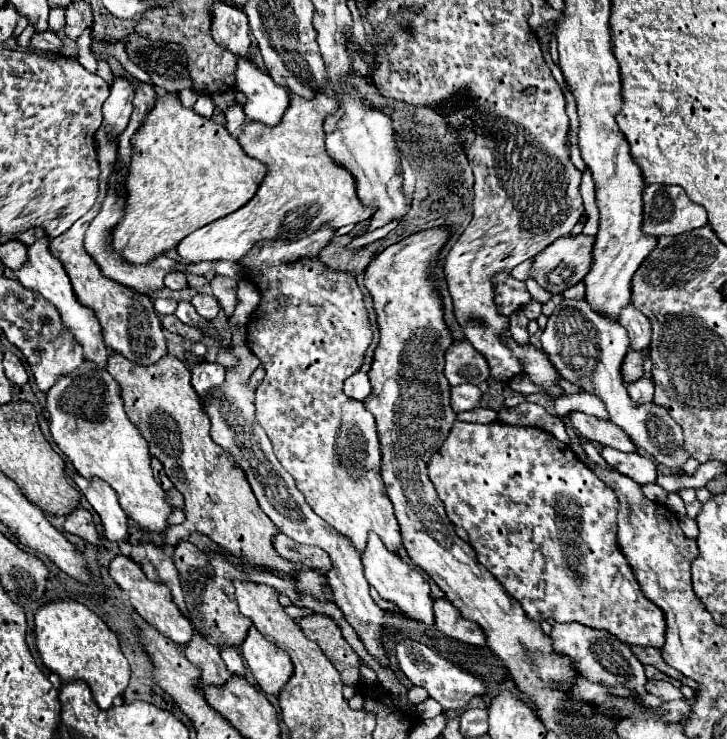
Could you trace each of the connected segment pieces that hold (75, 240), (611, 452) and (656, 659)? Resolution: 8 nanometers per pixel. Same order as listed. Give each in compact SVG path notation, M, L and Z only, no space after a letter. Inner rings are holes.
M102 124L96 130L96 148L98 148L98 162L102 166L100 196L98 196L96 204L82 218L78 218L78 222L68 232L50 240L50 252L62 262L64 270L70 274L72 286L76 290L76 298L80 298L80 302L84 302L88 308L92 308L96 312L96 316L102 324L102 330L104 330L102 334L104 334L106 346L114 352L124 354L132 362L152 364L152 362L158 362L158 358L162 358L166 354L166 338L164 338L164 330L160 326L160 318L154 310L152 298L148 298L148 294L136 292L120 282L114 282L112 278L104 278L104 274L100 274L100 270L96 270L96 262L92 262L90 254L84 250L84 232L86 232L90 220L96 218L96 214L100 212L100 206L110 192L110 176L114 172L116 158L118 158L118 138L110 136L106 124Z
M604 446L600 454L620 474L630 476L638 484L652 484L656 480L656 464L648 456L644 456L640 452L626 454L626 452Z
M632 646L632 652L636 654L636 658L638 658L642 664L656 666L656 668L662 670L664 674L668 674L670 678L676 678L676 680L682 680L682 678L684 678L676 668L672 668L672 666L668 666L668 664L664 662L660 648L640 648L640 646Z

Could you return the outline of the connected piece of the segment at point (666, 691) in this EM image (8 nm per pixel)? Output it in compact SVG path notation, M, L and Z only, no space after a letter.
M648 680L645 686L646 690L655 696L660 696L664 700L676 700L676 698L682 698L682 692L672 686L670 682Z

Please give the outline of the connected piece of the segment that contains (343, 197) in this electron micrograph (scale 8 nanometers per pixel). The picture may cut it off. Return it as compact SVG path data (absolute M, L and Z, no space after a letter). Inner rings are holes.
M290 94L290 106L280 126L270 128L260 122L248 122L238 142L250 158L268 166L268 174L248 206L242 206L236 214L228 214L220 222L212 222L212 226L192 232L176 248L178 256L188 264L214 260L240 262L262 240L298 240L322 226L340 228L368 220L376 210L360 204L352 176L336 166L324 148L322 124L336 110L338 100L326 94L316 94L314 100Z

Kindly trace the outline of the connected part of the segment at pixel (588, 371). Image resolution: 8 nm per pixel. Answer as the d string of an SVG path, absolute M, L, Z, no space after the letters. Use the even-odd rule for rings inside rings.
M562 300L542 332L542 350L564 380L604 402L610 420L620 426L640 450L662 466L668 462L670 470L682 470L682 464L688 460L682 428L668 416L664 406L656 406L654 402L638 404L626 390L622 362L630 350L630 338L618 322L608 322L602 314L596 314L586 300Z

